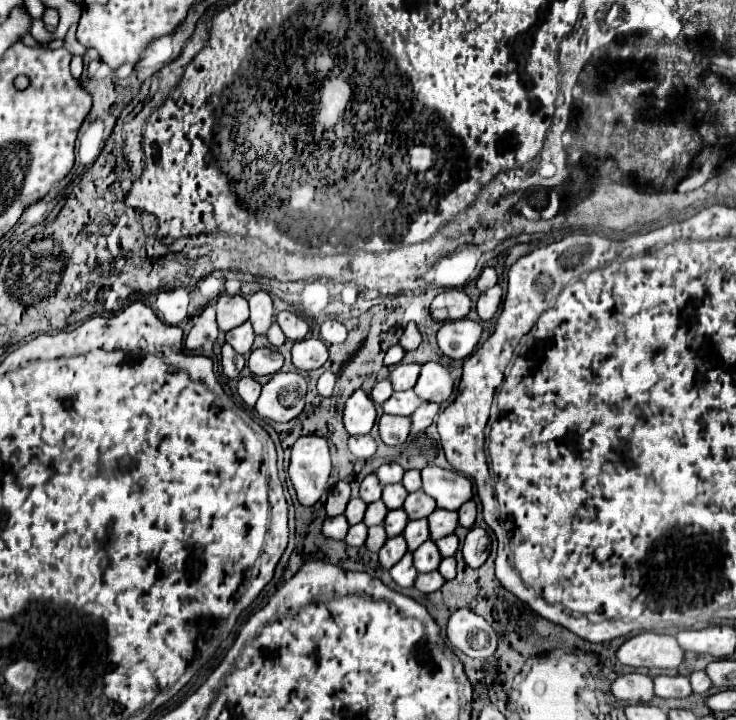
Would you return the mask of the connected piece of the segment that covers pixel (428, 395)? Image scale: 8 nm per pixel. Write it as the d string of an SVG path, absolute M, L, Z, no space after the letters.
M427 362L421 366L421 374L419 374L419 380L417 380L413 392L423 402L445 404L453 392L453 378L441 364Z

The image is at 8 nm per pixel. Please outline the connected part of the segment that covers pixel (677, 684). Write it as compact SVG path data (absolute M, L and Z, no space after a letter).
M653 676L655 694L661 698L685 698L691 694L691 684L687 676Z

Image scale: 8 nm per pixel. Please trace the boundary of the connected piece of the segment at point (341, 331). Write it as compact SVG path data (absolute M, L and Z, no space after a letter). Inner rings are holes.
M331 318L331 320L325 320L321 324L319 336L321 336L321 340L325 344L339 344L339 342L343 342L347 338L347 330L345 330L345 326L341 322Z

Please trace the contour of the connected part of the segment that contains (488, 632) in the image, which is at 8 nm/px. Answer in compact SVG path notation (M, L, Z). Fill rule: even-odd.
M455 610L447 622L447 640L471 658L485 660L497 648L495 630L471 610Z

